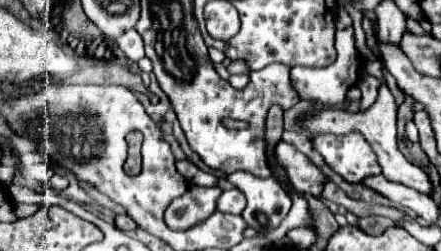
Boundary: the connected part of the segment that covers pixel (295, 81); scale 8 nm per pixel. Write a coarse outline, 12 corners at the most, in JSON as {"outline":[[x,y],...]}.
{"outline":[[336,30],[336,60],[326,68],[290,68],[300,100],[344,102],[360,78],[354,30]]}

